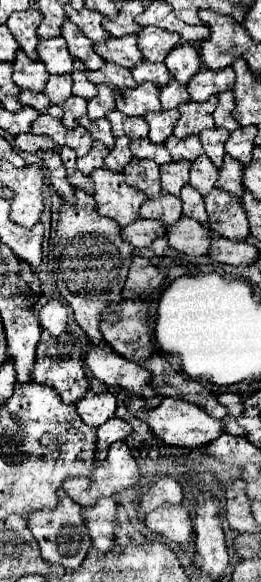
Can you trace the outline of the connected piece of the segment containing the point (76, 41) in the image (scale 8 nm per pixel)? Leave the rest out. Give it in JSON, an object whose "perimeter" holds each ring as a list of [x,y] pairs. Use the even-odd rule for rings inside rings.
{"perimeter":[[[65,20],[65,24],[61,26],[61,36],[67,40],[67,48],[69,48],[69,54],[77,60],[81,60],[87,70],[95,70],[95,68],[101,68],[103,60],[101,56],[97,56],[93,52],[93,42],[89,38],[85,38],[81,34],[81,30],[77,26],[73,26],[71,20]]]}

